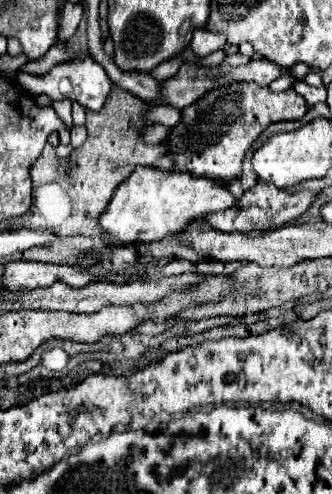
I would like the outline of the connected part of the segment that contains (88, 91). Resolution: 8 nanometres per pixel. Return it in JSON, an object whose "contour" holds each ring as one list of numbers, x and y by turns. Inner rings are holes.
{"contour":[[79,57,79,59,73,59,73,61,67,61,67,63,61,63,57,67,53,67,47,75,41,75,41,77,35,77,35,75,29,75,29,73,19,73,17,75,17,83,29,91,31,95,43,95,47,93,47,97,59,101,59,99,71,99,71,101,77,101,79,105,91,109,91,111,99,111,111,91,111,81,105,73,105,69,93,61,93,57]]}

